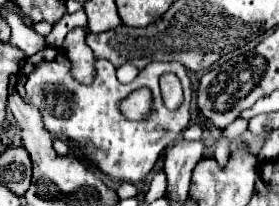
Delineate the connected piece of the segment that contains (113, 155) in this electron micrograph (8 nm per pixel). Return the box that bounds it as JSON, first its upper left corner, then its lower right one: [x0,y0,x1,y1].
[16,45,193,185]

